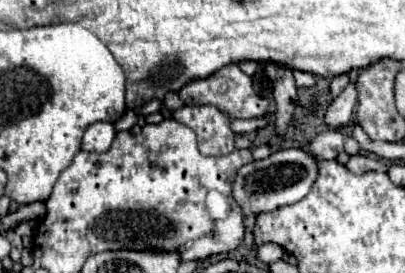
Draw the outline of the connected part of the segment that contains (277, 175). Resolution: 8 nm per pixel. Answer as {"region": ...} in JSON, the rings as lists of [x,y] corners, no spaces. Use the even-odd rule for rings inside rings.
{"region":[[[300,147],[280,149],[268,159],[244,165],[238,171],[232,195],[236,203],[242,207],[244,215],[250,215],[250,213],[258,215],[258,213],[274,211],[278,207],[302,201],[310,193],[316,179],[318,179],[318,161],[314,159],[314,155],[310,155],[310,151]]]}

